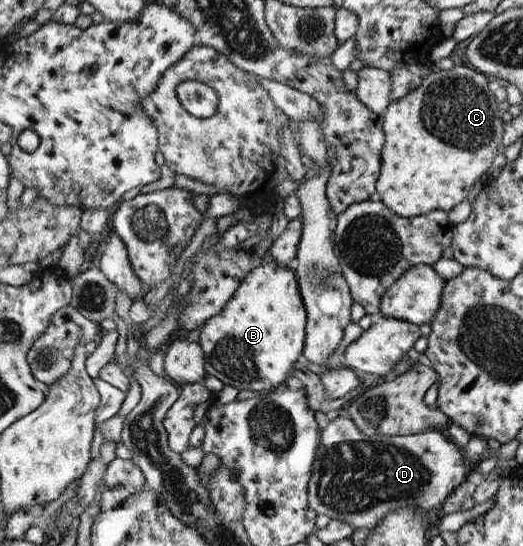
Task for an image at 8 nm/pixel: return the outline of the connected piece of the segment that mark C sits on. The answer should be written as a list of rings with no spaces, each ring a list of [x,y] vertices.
[[[467,66],[433,69],[408,95],[382,113],[385,142],[376,192],[392,213],[414,217],[436,209],[450,211],[466,199],[472,185],[498,155],[502,111],[482,72]]]

